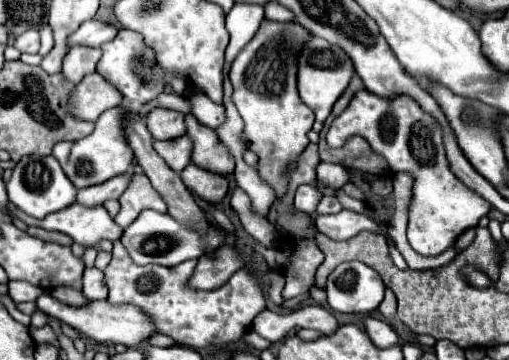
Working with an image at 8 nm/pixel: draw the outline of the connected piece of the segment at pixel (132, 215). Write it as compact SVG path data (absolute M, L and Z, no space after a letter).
M136 174L136 178L132 178L132 186L128 186L128 190L120 196L120 204L122 208L114 222L120 224L122 228L128 228L146 208L152 208L156 212L168 210L164 198L152 188L148 176L144 174Z

